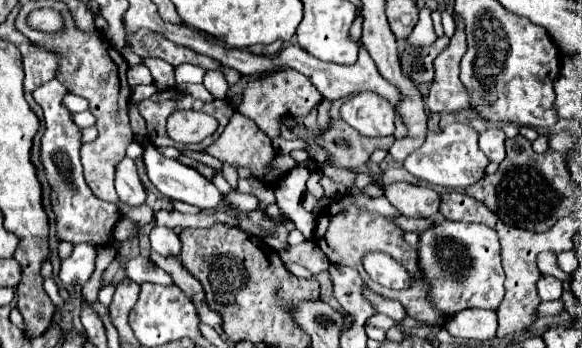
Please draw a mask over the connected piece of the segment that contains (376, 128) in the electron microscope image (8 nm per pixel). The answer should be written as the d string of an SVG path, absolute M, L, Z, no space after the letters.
M361 92L341 104L341 118L363 136L391 136L395 132L395 108L375 92Z

